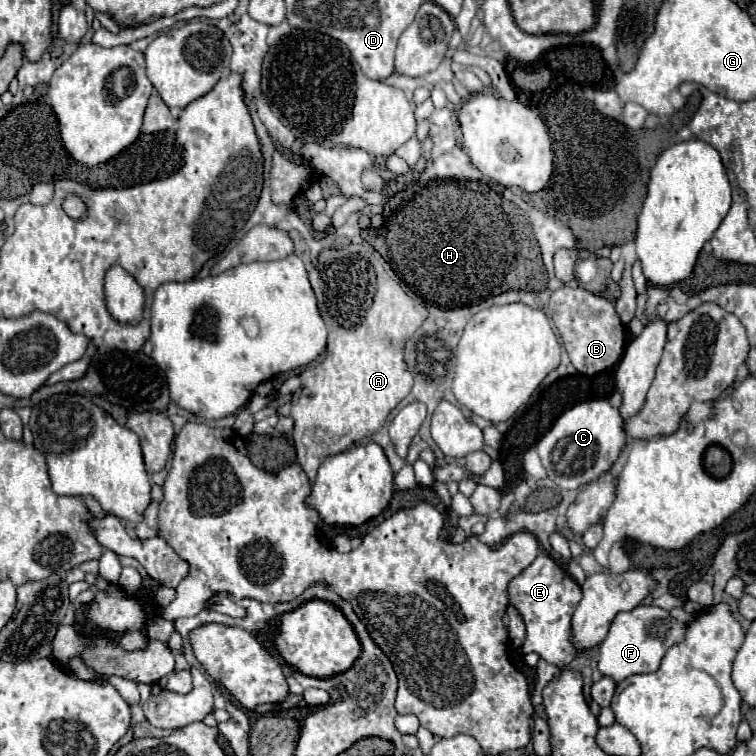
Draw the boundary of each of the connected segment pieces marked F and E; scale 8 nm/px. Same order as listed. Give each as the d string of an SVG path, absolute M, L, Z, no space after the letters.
M638 606L630 612L620 612L614 618L614 624L610 626L606 640L600 644L598 670L604 676L614 678L616 682L622 682L624 678L634 674L656 672L664 652L670 646L684 642L684 636L686 636L686 624L678 622L676 618L670 616L670 612L658 606Z
M540 554L508 584L508 602L518 610L526 624L526 639L518 652L522 655L536 652L548 664L558 668L568 666L578 656L578 648L572 638L572 614L580 600L582 590L578 582L568 572L564 574L564 570L552 562L548 554Z

